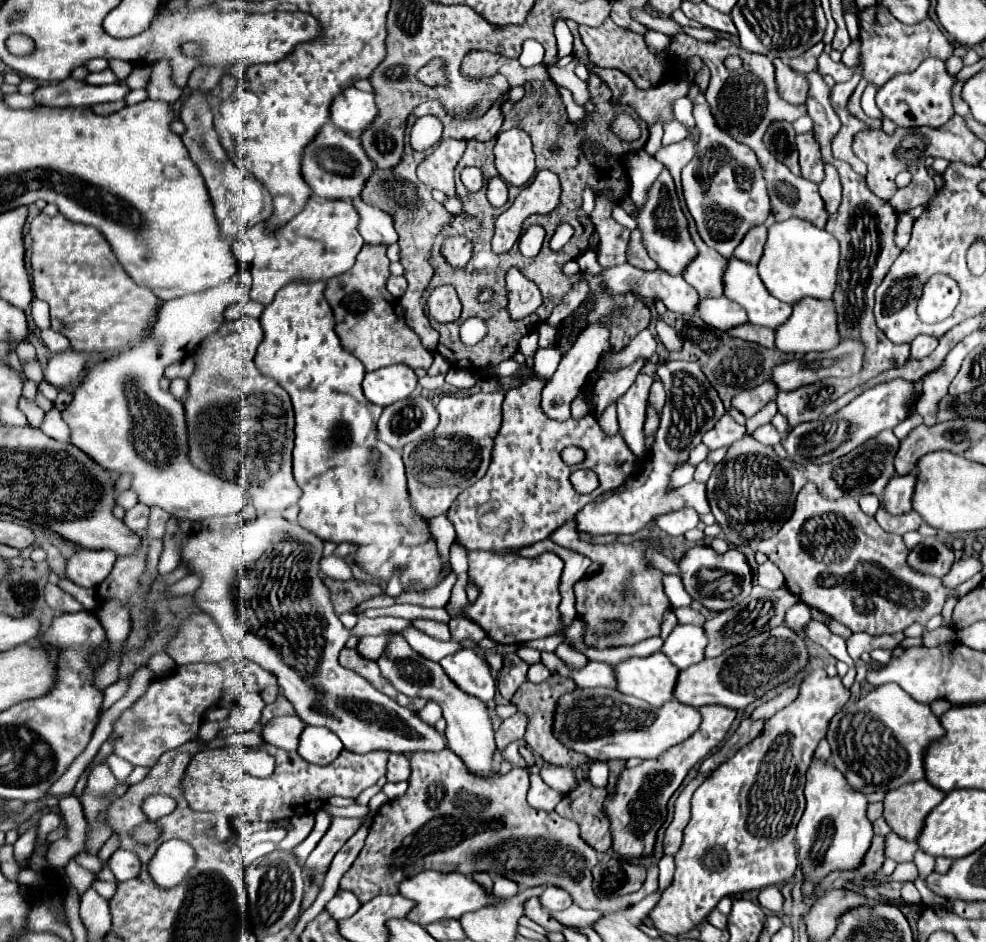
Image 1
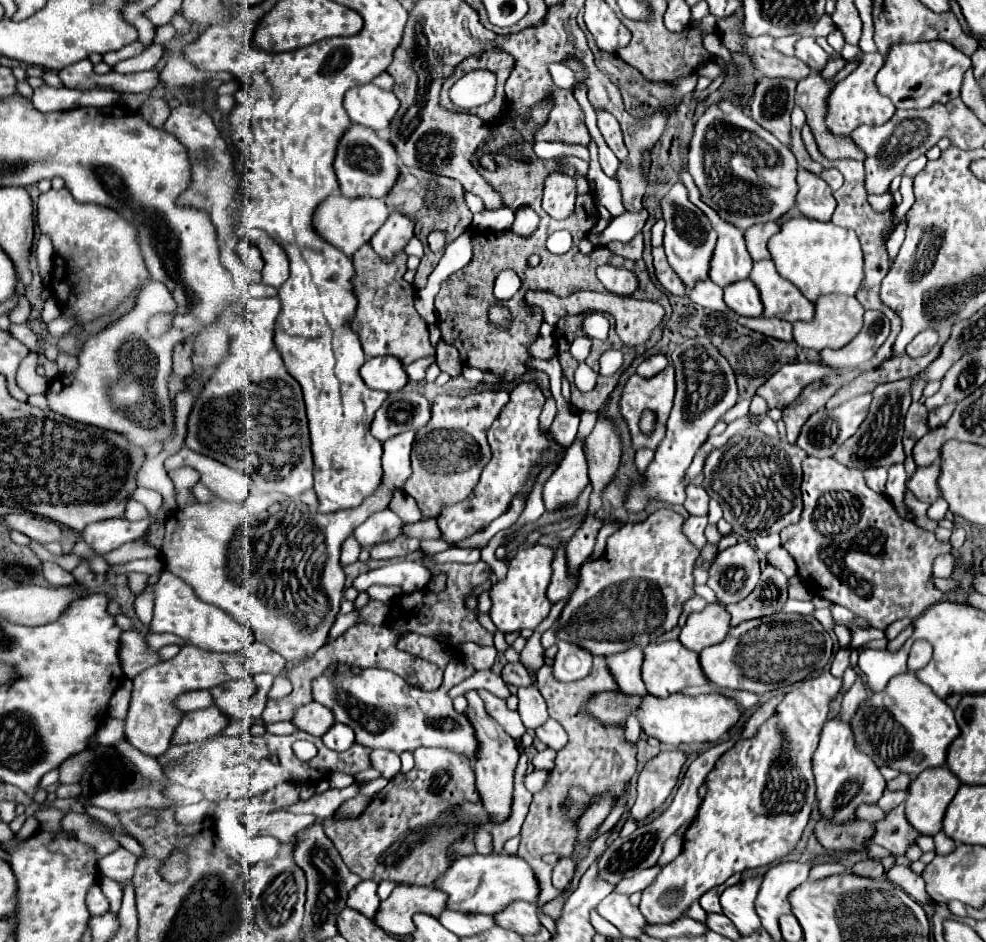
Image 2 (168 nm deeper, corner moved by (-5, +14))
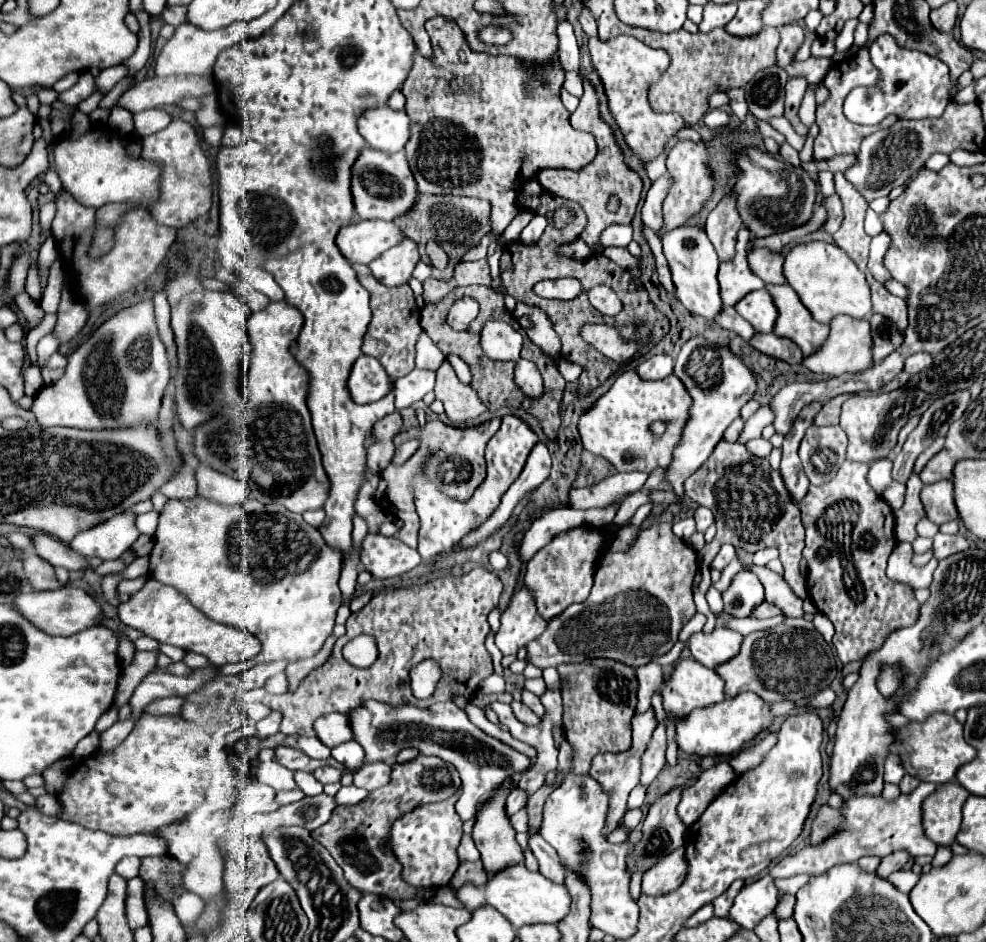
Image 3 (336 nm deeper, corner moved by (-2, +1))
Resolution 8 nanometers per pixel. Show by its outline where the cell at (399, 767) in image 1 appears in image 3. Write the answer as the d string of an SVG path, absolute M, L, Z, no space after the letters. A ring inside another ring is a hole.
M384 761L366 763L362 769L358 769L354 773L354 785L374 791L374 789L390 783L390 773L392 773L390 763L384 763Z

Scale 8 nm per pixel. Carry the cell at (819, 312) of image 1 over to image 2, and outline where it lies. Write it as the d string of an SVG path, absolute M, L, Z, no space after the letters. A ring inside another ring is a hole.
M841 294L821 296L815 302L815 318L811 322L793 324L795 342L805 350L817 350L817 352L825 348L837 350L849 344L849 340L853 340L853 336L857 336L857 332L863 328L863 314L865 314L863 306L853 296L841 296Z

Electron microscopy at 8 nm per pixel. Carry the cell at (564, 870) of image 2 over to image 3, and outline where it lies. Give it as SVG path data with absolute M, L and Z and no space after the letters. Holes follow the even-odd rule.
M536 835L536 837L530 839L530 849L532 849L534 857L540 863L540 873L544 877L550 877L550 881L554 881L554 883L564 883L566 867L560 861L560 857L554 851L554 847L548 845L540 835Z

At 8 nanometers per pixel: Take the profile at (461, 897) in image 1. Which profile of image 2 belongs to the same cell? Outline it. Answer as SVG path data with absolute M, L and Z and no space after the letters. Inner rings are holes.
M473 854L457 860L447 872L435 882L435 886L449 894L447 908L461 912L481 912L481 914L497 914L501 908L511 902L525 900L537 902L539 882L535 878L533 868L521 858L511 854Z

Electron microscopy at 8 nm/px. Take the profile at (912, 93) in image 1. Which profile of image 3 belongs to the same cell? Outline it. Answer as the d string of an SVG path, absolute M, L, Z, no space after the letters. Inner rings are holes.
M890 35L878 37L870 45L870 57L874 67L880 71L880 79L872 87L856 87L848 93L844 101L844 113L850 121L860 125L878 125L890 113L894 113L898 119L942 117L954 87L946 63L922 51L902 49Z

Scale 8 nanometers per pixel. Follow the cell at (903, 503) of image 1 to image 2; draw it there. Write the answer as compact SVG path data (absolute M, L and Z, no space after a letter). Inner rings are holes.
M939 462L925 466L925 468L917 468L917 472L907 480L907 488L921 500L927 504L933 504L941 492L937 488L937 476L941 474L941 466Z

